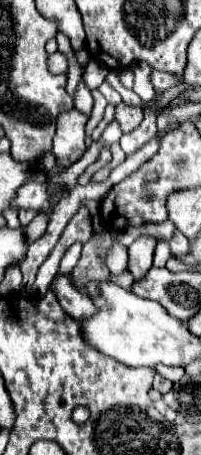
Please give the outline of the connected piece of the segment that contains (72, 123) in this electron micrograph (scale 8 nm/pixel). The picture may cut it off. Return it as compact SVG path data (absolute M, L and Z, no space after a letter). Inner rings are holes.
M77 109L61 113L57 119L57 133L53 139L53 153L57 163L73 165L85 153L85 125L87 115Z

